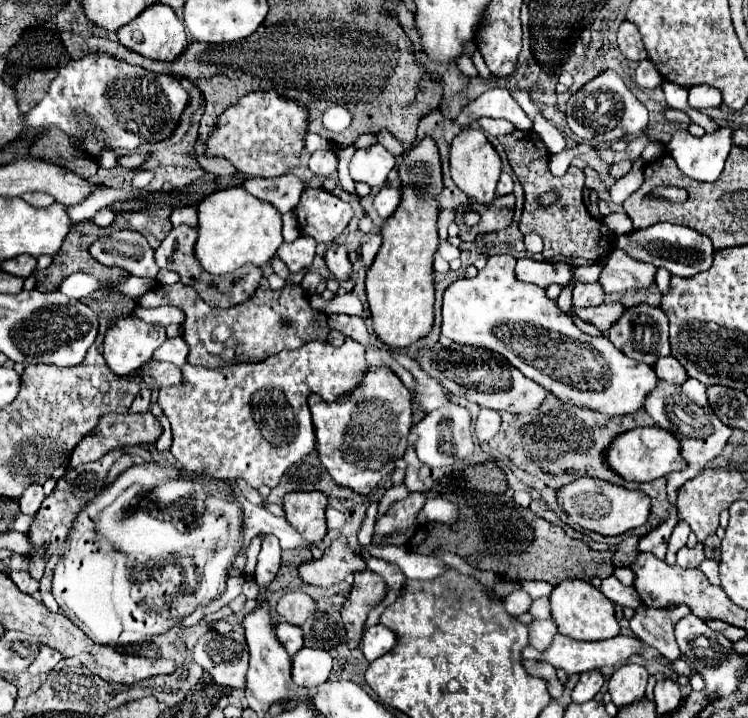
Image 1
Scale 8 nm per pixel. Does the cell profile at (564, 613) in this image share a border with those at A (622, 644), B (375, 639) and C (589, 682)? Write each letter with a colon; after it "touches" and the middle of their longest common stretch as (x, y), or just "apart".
A: touches (588, 640)
B: apart
C: apart

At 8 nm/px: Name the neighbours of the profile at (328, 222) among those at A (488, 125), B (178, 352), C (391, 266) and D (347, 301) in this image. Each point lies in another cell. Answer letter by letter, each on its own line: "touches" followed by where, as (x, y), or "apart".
A: apart
B: apart
C: apart
D: apart

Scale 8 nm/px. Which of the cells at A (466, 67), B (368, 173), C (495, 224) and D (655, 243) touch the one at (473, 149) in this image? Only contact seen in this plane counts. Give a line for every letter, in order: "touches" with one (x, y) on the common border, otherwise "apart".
A: apart
B: apart
C: touches (483, 203)
D: apart

